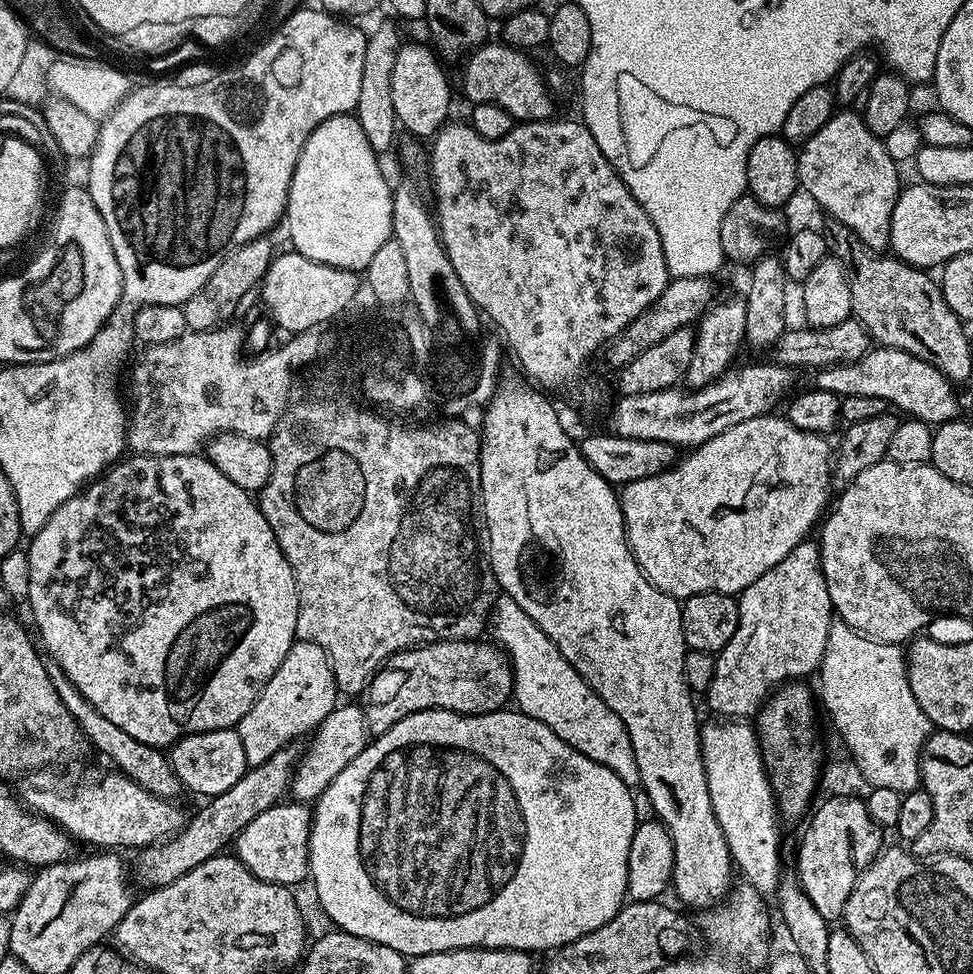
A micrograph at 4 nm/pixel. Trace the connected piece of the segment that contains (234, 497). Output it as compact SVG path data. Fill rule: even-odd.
M200 454L137 455L132 459L136 460L125 459L117 463L103 479L93 483L87 491L80 494L80 504L72 504L72 512L68 512L68 556L64 556L64 604L72 608L72 616L80 620L80 632L84 632L84 640L88 640L88 660L92 660L92 676L96 676L96 692L100 692L96 708L106 718L110 718L110 722L126 730L130 738L149 744L151 748L163 749L196 732L213 732L223 728L236 728L239 725L241 718L254 706L260 691L268 685L270 678L274 678L278 666L282 666L288 651L297 643L300 591L296 585L294 570L284 557L282 546L270 522L260 511L259 503L246 489L238 487L229 476L222 474L222 470L218 470L218 466L213 464L211 459Z

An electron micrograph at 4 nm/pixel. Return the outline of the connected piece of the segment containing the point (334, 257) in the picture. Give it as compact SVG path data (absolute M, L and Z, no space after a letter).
M355 115L331 116L309 134L296 163L292 184L288 187L286 227L291 247L307 260L335 268L362 270L370 258L392 235L392 200L394 188L380 170L378 155L367 141Z

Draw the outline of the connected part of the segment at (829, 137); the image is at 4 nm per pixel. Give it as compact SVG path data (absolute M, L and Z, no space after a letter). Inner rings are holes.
M840 110L833 113L830 122L826 122L817 134L803 143L802 151L797 157L797 179L803 191L815 198L817 207L822 210L824 208L838 223L845 224L856 235L855 239L859 243L880 250L885 247L888 220L902 190L897 166L899 167L887 143L873 131L859 111Z

